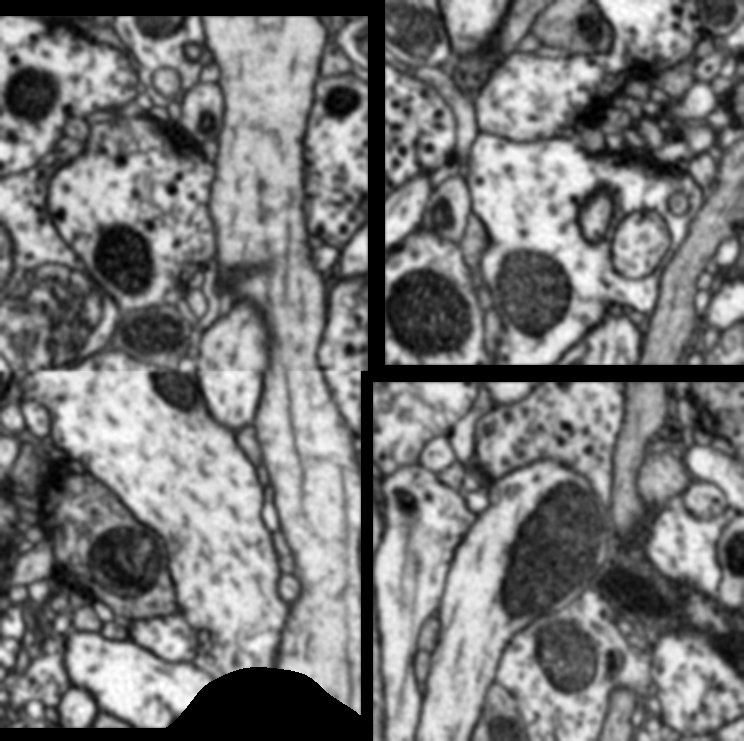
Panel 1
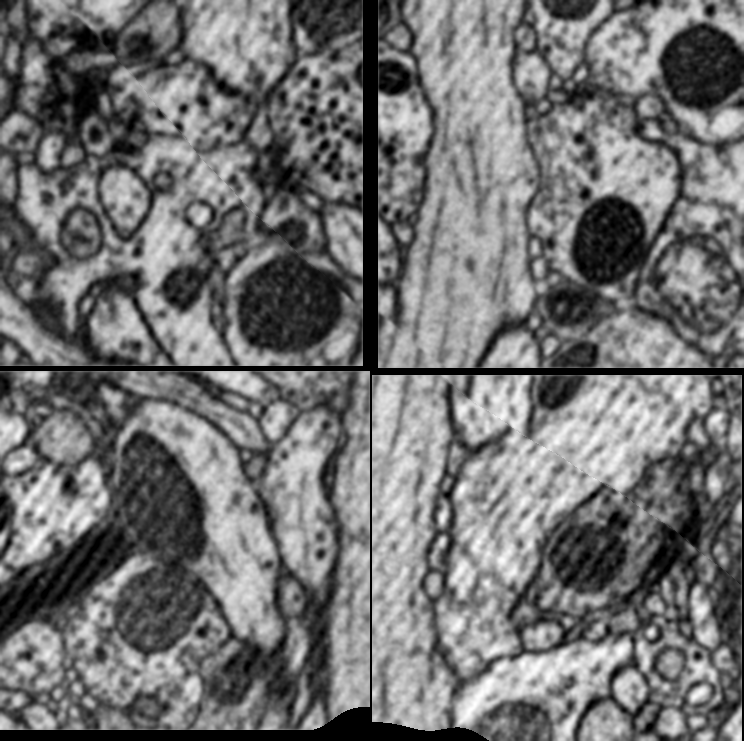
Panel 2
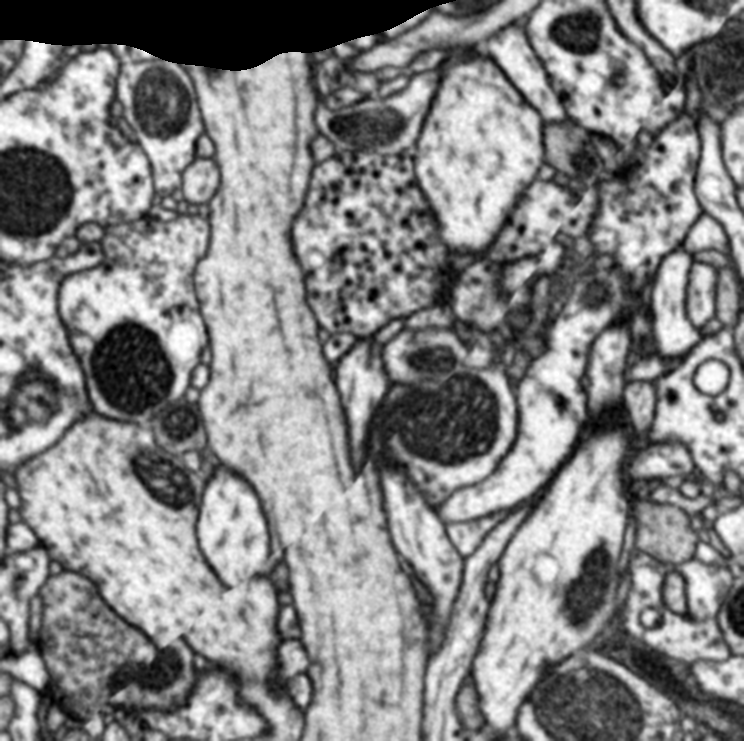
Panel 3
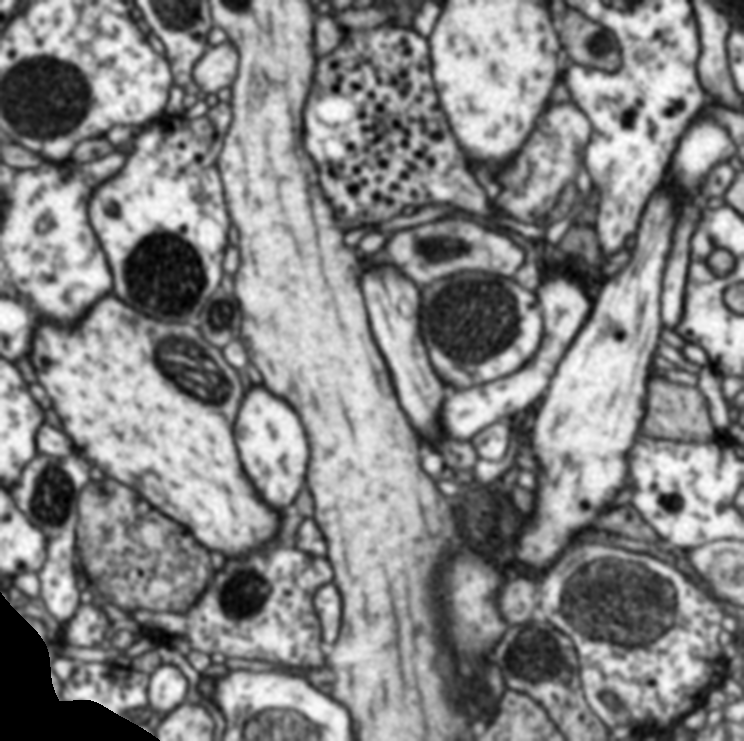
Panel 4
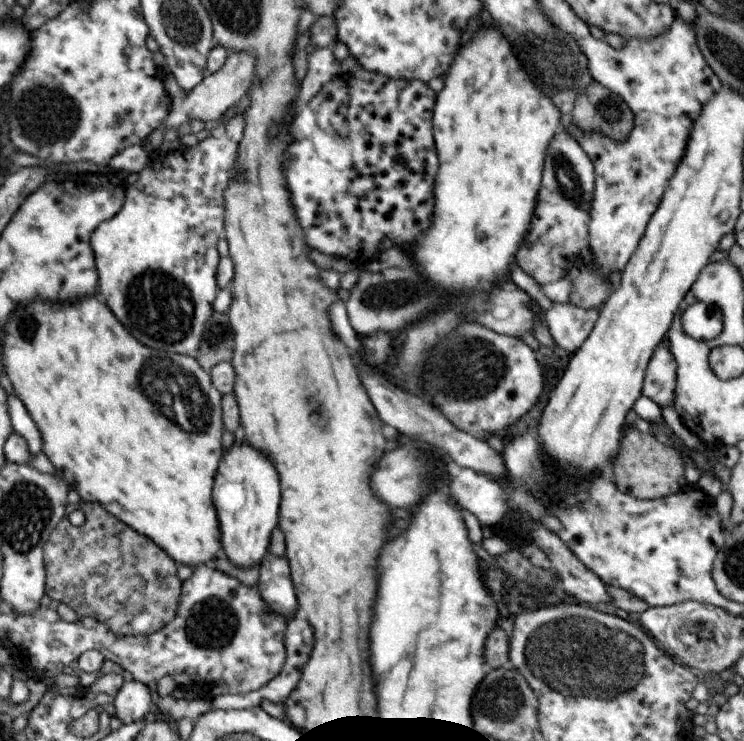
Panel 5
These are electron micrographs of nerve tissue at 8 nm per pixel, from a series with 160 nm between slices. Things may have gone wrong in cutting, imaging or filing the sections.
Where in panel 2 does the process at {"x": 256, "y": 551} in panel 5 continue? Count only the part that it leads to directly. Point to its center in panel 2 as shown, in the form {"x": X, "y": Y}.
{"x": 498, "y": 399}

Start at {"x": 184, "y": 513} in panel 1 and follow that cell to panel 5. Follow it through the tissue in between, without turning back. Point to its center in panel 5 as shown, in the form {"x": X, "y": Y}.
{"x": 140, "y": 431}

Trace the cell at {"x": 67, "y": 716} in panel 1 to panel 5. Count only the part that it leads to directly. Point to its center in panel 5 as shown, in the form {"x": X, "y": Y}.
{"x": 133, "y": 701}

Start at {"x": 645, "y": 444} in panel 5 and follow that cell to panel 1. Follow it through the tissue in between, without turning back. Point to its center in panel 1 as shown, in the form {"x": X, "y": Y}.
{"x": 661, "y": 478}

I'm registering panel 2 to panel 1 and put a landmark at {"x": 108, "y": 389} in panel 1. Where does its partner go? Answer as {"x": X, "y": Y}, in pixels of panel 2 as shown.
{"x": 612, "y": 399}

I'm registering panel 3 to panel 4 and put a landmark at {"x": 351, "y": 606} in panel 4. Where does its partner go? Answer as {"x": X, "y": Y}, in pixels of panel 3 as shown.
{"x": 318, "y": 697}

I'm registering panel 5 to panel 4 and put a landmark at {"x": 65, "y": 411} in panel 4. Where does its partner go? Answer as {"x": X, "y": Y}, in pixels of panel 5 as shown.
{"x": 48, "y": 429}

